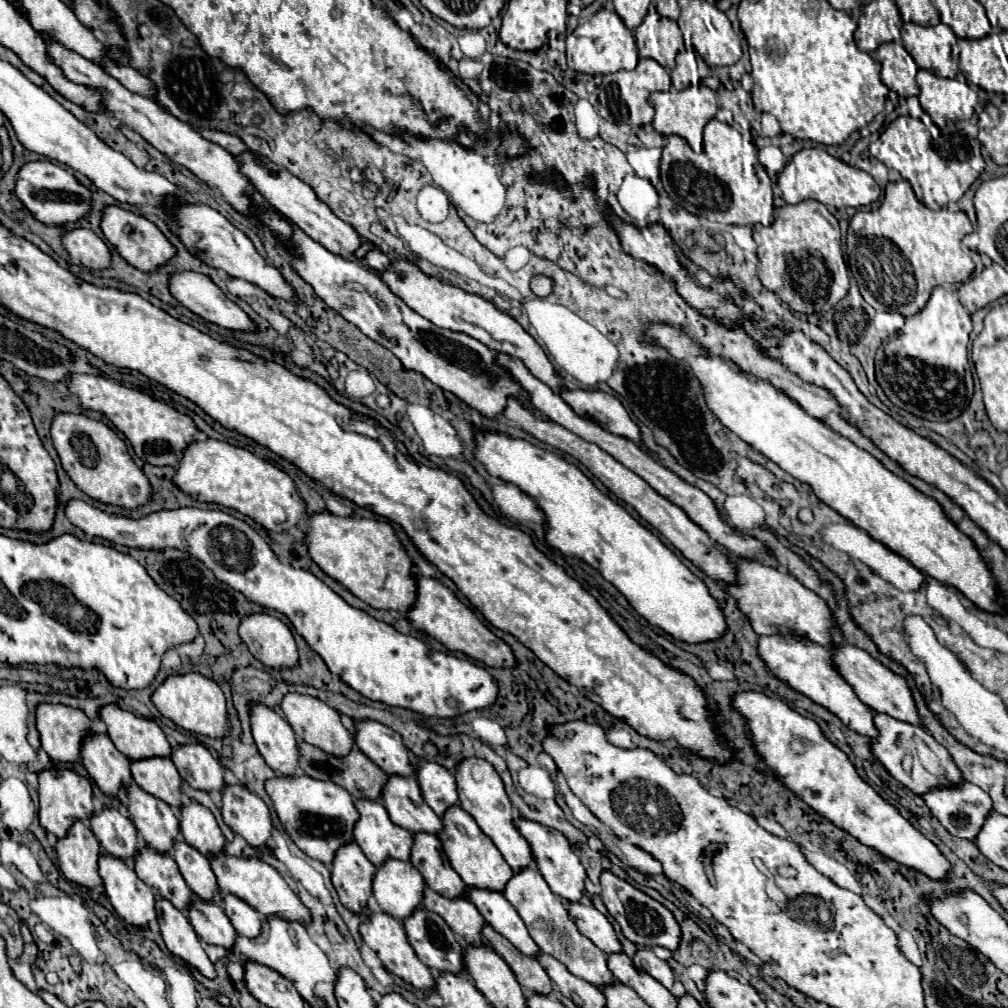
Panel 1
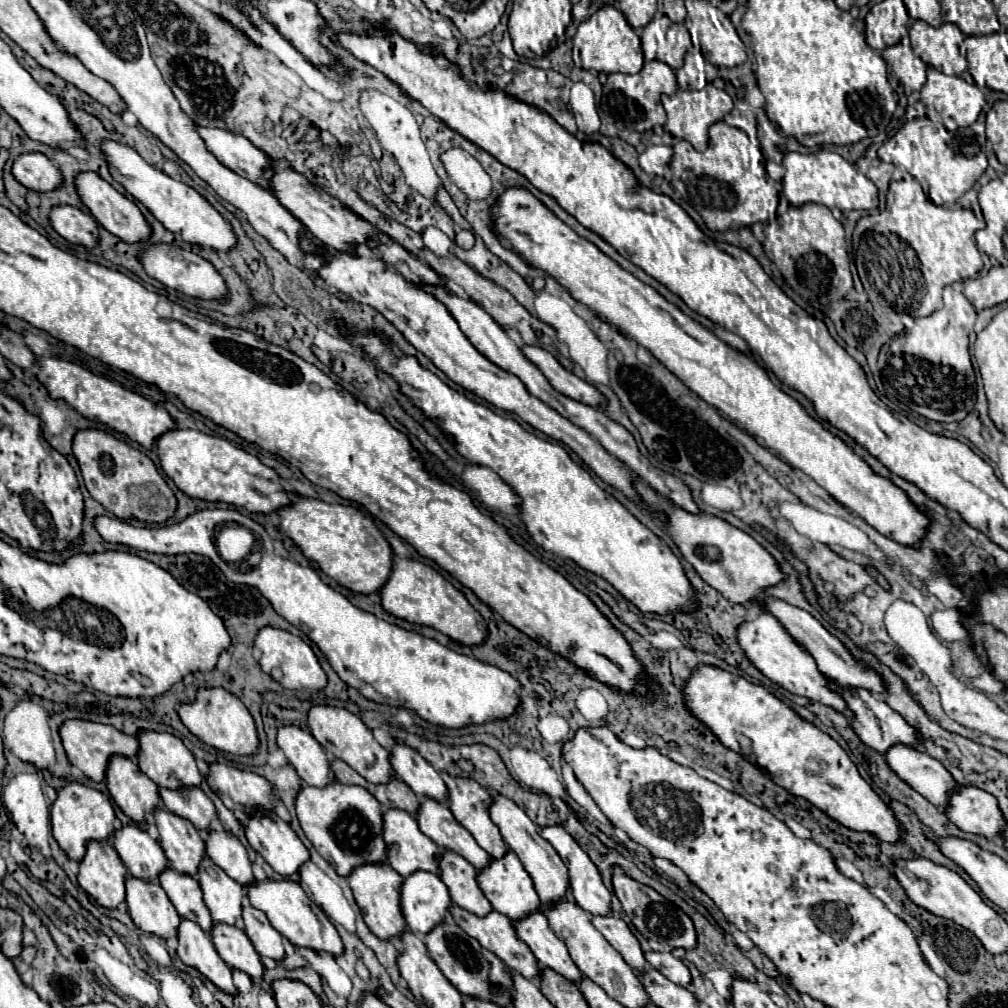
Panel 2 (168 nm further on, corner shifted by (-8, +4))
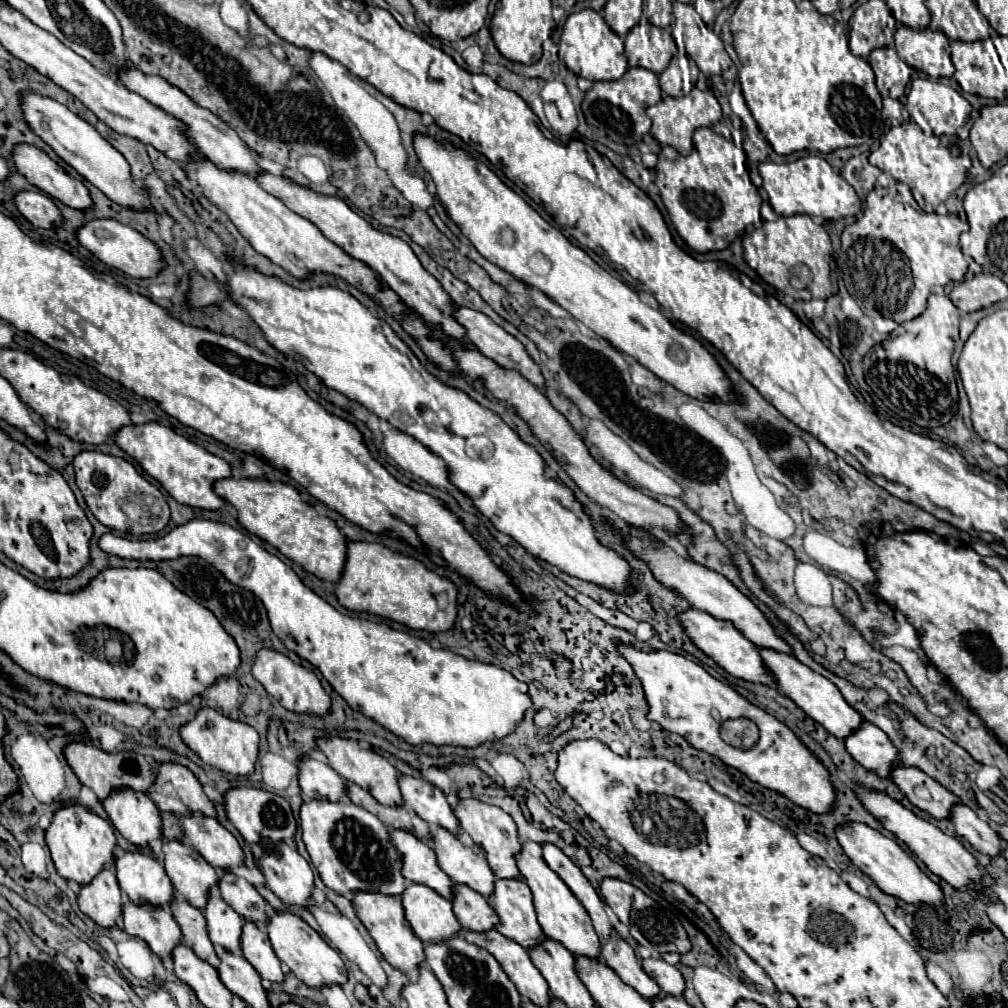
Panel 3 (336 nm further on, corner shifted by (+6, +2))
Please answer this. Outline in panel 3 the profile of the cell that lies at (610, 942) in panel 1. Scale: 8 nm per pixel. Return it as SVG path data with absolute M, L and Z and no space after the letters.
M612 935L610 941L602 941L602 953L606 965L632 989L636 989L644 999L654 1001L660 997L662 989L652 977L646 975L642 963L636 959L634 949L618 935Z

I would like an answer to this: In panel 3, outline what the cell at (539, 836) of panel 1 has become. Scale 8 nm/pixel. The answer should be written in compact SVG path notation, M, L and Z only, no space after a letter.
M544 843L542 851L544 851L544 861L548 863L548 867L570 887L570 891L576 895L576 899L584 905L584 909L592 917L596 933L608 941L612 937L614 929L612 929L612 923L604 911L604 903L598 897L596 889L590 885L590 881L584 877L584 873L572 863L572 859L566 857L556 845Z

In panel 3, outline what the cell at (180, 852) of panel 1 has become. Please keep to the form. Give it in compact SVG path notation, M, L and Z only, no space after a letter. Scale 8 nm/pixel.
M208 897L208 905L204 907L204 917L208 923L210 941L230 953L240 953L240 935L244 919L222 901L222 897Z

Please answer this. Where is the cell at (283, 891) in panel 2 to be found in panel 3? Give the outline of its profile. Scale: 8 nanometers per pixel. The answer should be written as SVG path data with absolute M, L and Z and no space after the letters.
M276 911L274 917L268 917L266 933L270 937L270 943L272 943L278 959L282 963L286 963L288 969L308 987L322 989L326 985L344 985L348 981L348 971L346 971L344 961L338 955L338 951L334 951L312 927L308 927L294 913Z

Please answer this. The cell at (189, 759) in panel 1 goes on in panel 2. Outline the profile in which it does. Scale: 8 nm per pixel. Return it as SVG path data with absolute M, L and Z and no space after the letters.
M224 761L208 763L208 775L204 777L210 789L224 801L228 809L240 809L242 813L250 813L254 805L262 809L272 809L268 795L274 791L272 785L250 771L240 771Z

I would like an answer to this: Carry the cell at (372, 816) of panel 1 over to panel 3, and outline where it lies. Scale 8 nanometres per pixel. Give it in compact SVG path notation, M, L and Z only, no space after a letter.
M390 831L390 839L402 853L402 875L408 881L426 885L436 893L442 893L442 897L452 899L452 879L438 867L436 853L428 843L406 831Z

